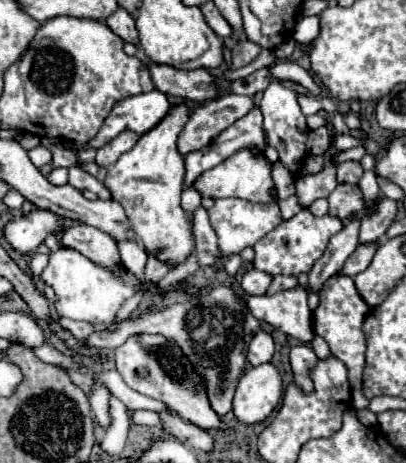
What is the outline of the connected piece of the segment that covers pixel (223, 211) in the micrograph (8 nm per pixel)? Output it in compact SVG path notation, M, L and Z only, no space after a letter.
M221 198L213 204L213 208L209 210L209 218L211 218L211 226L217 232L219 238L219 250L221 250L221 258L225 260L229 254L239 254L243 248L253 246L257 240L261 240L265 234L269 234L275 226L279 226L283 222L279 206L277 204L253 204L241 198Z

